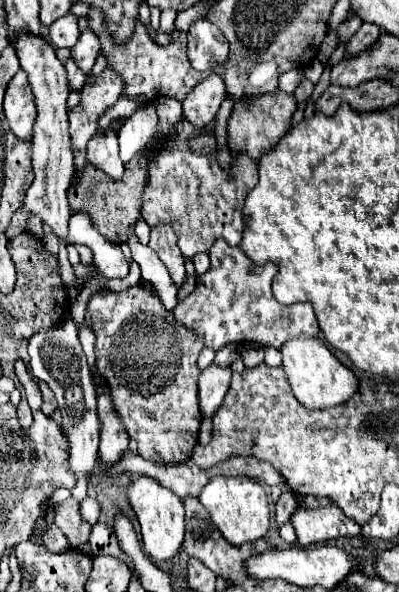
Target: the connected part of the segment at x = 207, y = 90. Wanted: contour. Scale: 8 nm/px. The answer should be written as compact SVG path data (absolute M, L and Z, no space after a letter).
M217 73L205 77L183 101L185 119L197 129L203 131L215 121L215 115L225 99L225 85Z

